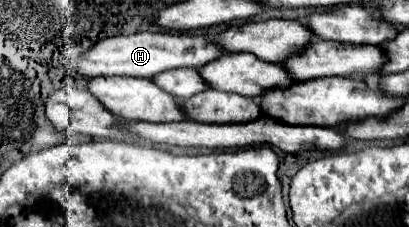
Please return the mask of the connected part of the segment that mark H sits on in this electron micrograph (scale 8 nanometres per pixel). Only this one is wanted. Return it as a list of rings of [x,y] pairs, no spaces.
[[[137,33],[137,35],[119,35],[105,37],[97,41],[89,51],[77,53],[65,61],[65,67],[77,75],[99,77],[99,75],[125,75],[125,77],[155,77],[161,71],[177,67],[203,67],[211,59],[217,59],[223,51],[209,43],[203,35],[171,35],[171,33]]]

